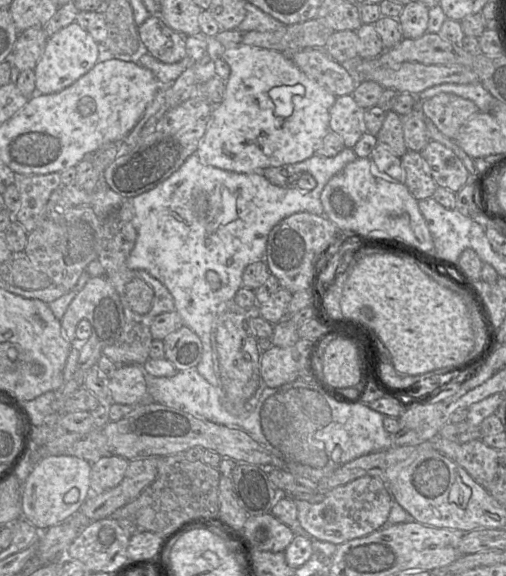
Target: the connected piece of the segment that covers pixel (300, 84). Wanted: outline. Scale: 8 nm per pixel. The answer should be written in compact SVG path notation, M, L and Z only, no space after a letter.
M207 36L206 41L207 54L214 61L221 58L227 62L230 67L230 75L225 81L224 98L221 103L213 106L207 130L195 152L199 157L200 162L204 165L211 165L226 171L252 173L261 172L269 167L286 167L290 164L302 162L316 154L319 143L330 130L330 109L335 103L337 97L318 82L308 77L293 63L290 56L283 55L281 52L256 46L225 47L216 39L215 36Z

